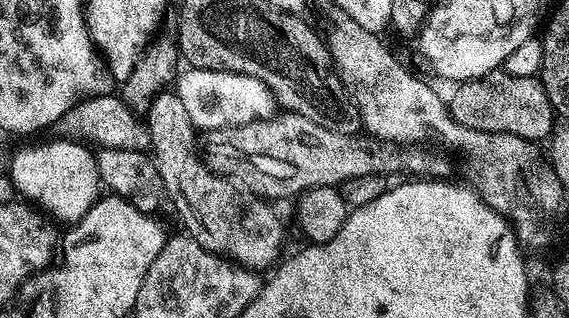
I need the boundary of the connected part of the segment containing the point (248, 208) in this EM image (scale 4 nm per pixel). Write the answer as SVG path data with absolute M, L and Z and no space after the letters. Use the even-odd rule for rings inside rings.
M176 90L158 91L153 100L157 107L151 104L147 112L149 139L153 146L151 158L157 165L168 202L173 202L185 226L182 228L192 239L199 241L199 245L232 259L234 263L240 263L242 267L272 268L282 258L280 217L269 208L272 206L266 200L235 189L230 181L216 175L200 160L199 131L194 127Z

